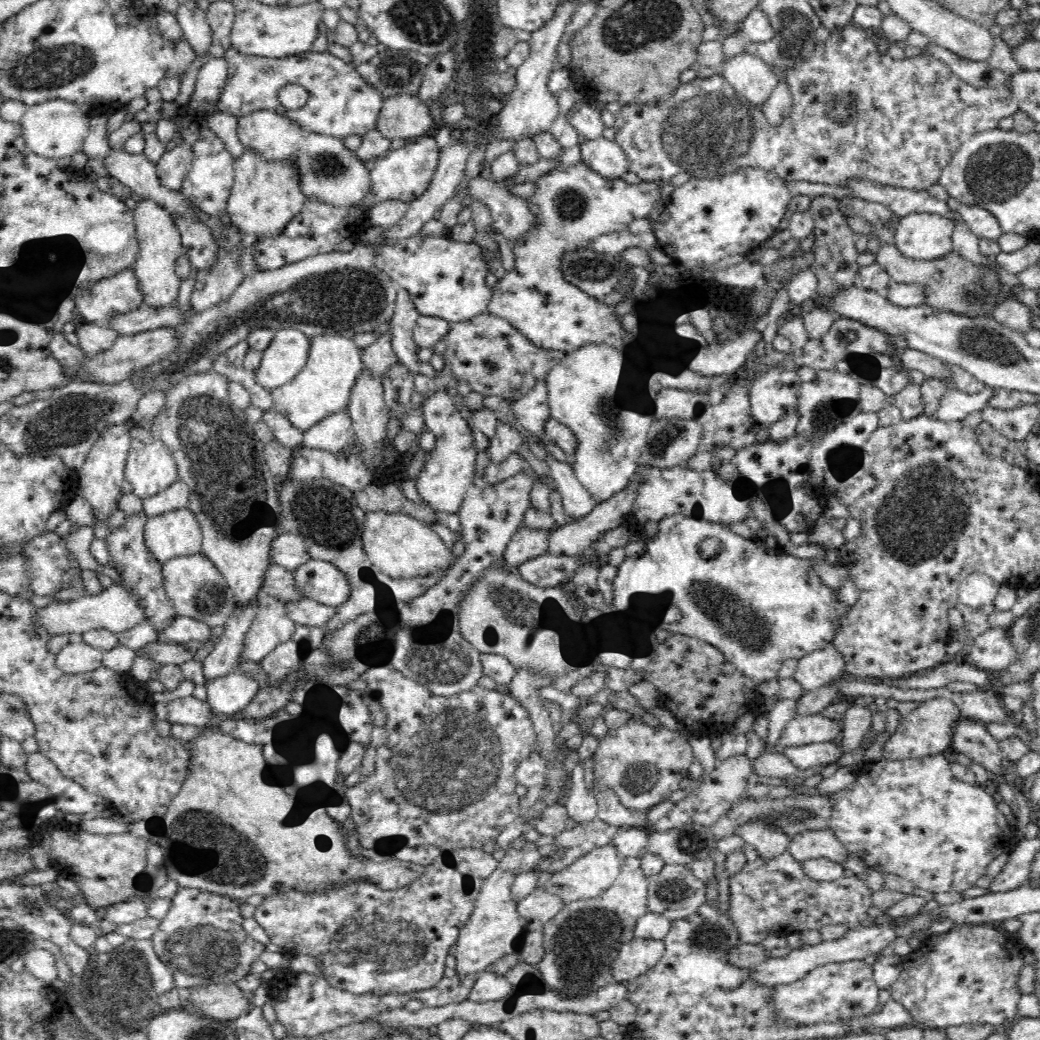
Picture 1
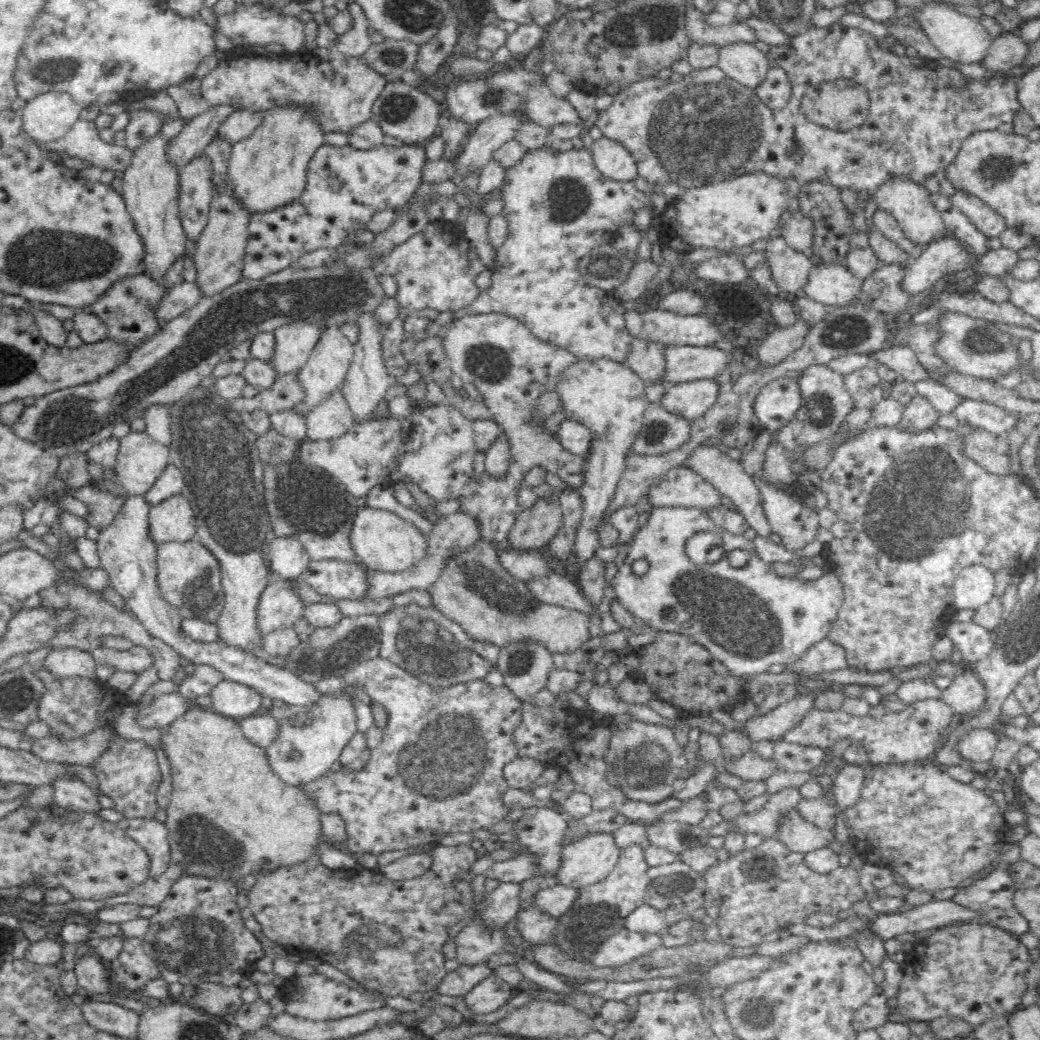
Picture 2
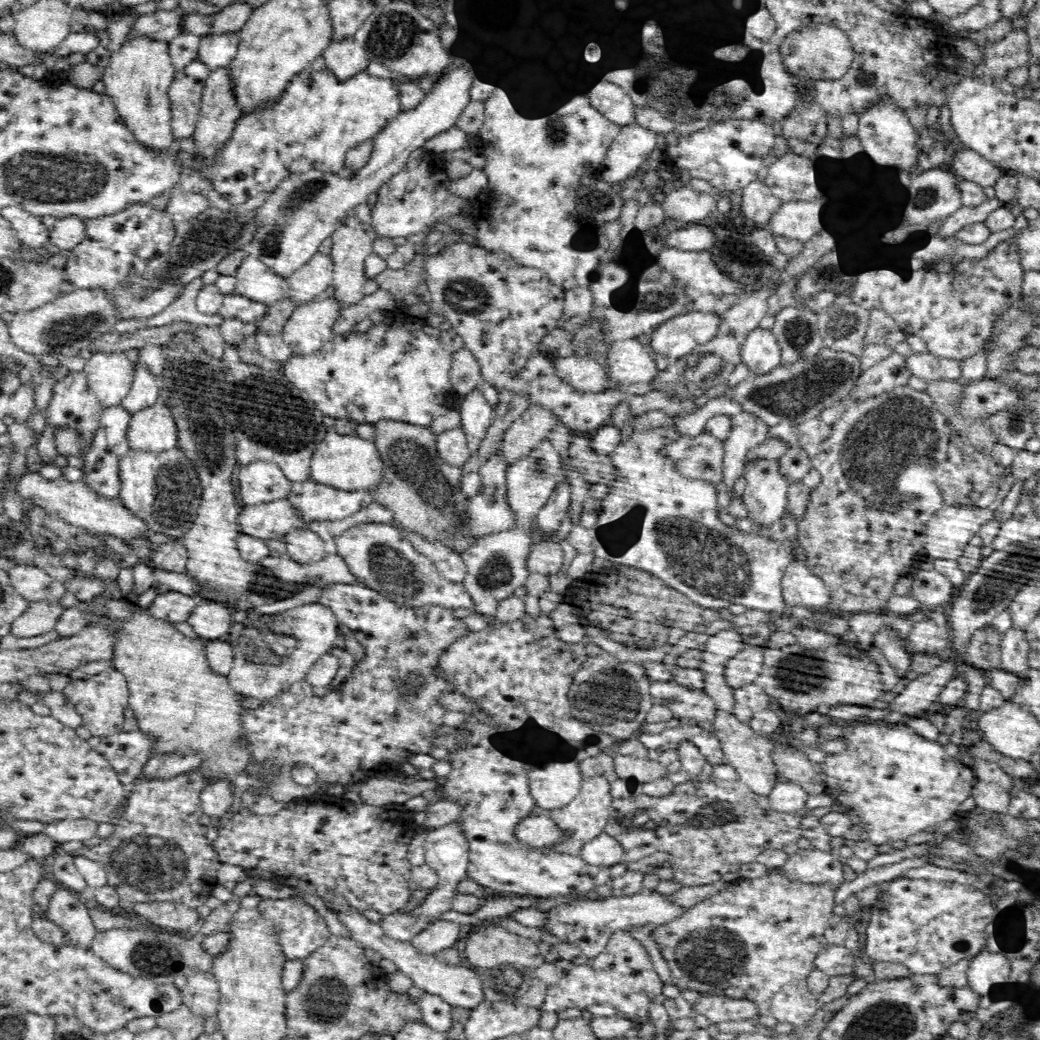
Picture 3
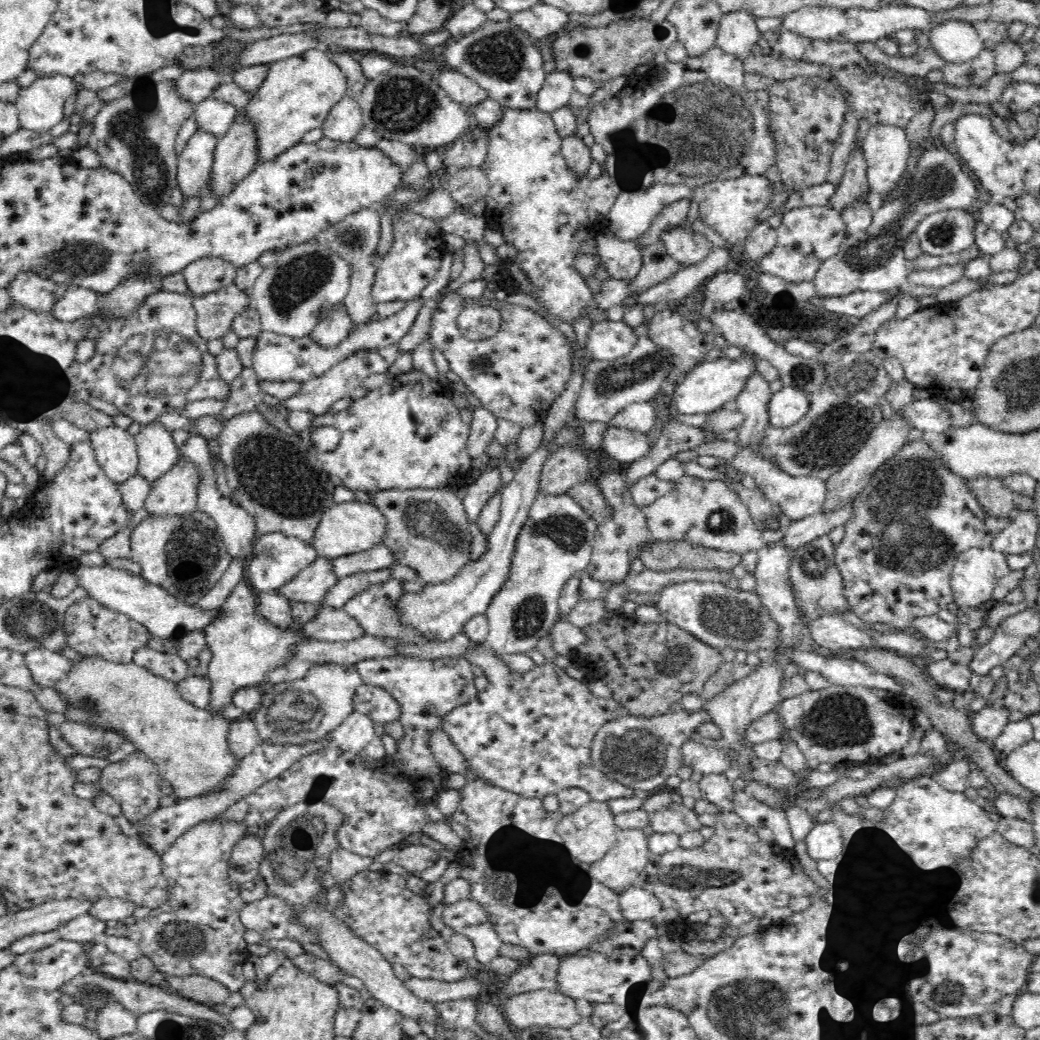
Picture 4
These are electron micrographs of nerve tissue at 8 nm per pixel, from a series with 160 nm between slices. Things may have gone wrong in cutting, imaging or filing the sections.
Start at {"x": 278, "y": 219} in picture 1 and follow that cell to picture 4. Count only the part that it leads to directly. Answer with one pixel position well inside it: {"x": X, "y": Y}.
{"x": 299, "y": 92}

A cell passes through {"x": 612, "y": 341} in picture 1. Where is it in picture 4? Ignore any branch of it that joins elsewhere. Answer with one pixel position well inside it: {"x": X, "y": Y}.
{"x": 545, "y": 212}

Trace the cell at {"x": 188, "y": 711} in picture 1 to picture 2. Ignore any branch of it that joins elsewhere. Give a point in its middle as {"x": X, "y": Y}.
{"x": 164, "y": 710}

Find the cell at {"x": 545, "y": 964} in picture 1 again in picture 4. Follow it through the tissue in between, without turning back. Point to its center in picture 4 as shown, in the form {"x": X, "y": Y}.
{"x": 619, "y": 869}

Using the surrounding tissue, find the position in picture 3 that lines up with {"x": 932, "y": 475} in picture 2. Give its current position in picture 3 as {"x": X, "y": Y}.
{"x": 911, "y": 426}

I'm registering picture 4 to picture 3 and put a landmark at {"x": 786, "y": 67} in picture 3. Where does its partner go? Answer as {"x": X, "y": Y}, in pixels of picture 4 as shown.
{"x": 793, "y": 121}

